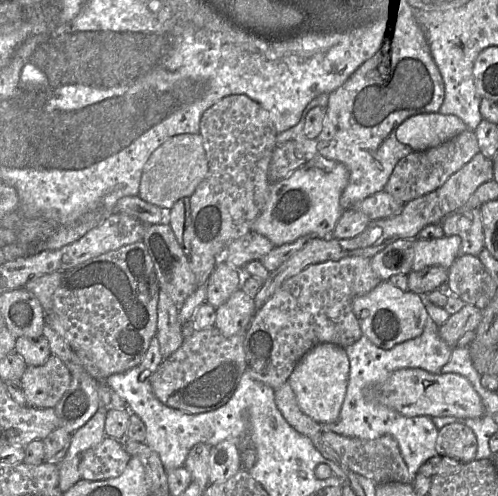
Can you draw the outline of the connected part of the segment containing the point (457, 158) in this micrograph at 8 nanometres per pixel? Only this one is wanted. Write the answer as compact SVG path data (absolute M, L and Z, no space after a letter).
M466 130L456 137L423 151L413 151L396 164L384 191L406 204L440 188L447 179L480 152L477 136Z

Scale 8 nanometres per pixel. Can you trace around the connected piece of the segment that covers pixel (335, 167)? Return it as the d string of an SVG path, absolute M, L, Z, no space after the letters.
M314 156L284 179L270 185L265 205L251 231L267 237L274 246L294 242L300 237L330 237L344 211L340 197L348 180L349 171L342 163Z

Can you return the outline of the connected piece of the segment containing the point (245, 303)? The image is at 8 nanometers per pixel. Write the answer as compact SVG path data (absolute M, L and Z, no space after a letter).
M238 289L215 310L214 328L223 336L232 337L247 332L257 308L254 299Z

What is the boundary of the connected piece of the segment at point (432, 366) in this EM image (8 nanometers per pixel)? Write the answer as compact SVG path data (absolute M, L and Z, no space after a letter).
M428 321L423 333L407 342L384 350L374 345L364 334L354 344L344 348L350 362L347 390L341 407L339 419L334 423L321 425L323 432L333 432L345 437L374 440L383 435L392 436L412 477L429 458L437 455L435 450L438 427L432 417L408 417L387 407L373 397L373 391L383 385L399 369L422 369L429 373L440 374L448 363L452 348L439 335L439 326Z

